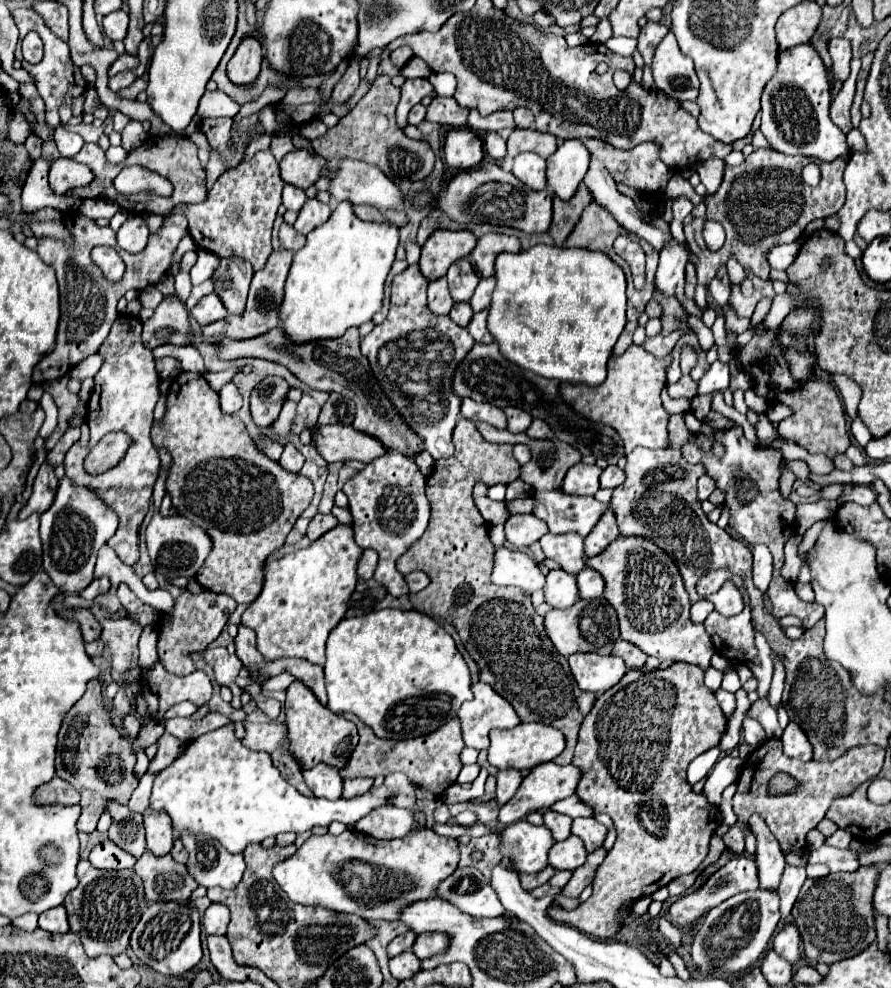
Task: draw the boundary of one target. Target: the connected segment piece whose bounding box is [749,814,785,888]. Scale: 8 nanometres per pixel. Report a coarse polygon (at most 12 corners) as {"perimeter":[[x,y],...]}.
{"perimeter":[[759,814],[749,826],[757,840],[761,888],[779,888],[785,858]]}

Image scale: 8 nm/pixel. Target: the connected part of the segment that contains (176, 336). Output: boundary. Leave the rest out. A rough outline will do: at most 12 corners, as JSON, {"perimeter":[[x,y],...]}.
{"perimeter":[[165,298],[143,324],[143,344],[193,340],[181,300]]}

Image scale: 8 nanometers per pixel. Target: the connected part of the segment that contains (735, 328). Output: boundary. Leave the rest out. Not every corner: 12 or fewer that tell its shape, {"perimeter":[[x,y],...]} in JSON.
{"perimeter":[[731,302],[725,304],[725,332],[741,334],[749,320],[739,318]]}

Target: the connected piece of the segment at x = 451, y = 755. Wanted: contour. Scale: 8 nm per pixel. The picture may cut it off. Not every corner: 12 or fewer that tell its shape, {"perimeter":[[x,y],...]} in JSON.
{"perimeter":[[353,714],[343,778],[403,772],[441,796],[463,766],[457,718],[427,736],[379,740]]}

